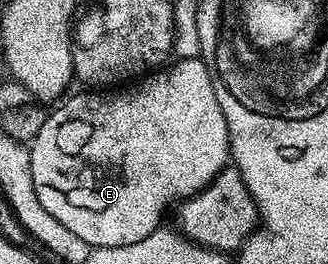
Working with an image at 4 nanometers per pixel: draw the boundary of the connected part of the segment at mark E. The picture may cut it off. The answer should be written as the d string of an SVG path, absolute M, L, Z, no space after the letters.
M200 56L182 57L174 60L156 71L150 72L148 76L138 80L132 87L125 87L120 91L81 92L85 93L75 94L70 101L62 100L56 106L58 109L54 113L52 110L46 116L43 127L39 127L39 135L35 135L28 150L31 179L35 183L35 195L39 195L39 203L43 203L43 211L47 211L47 215L55 215L55 219L59 219L59 223L63 223L63 227L67 227L67 231L75 231L75 235L79 235L79 239L83 239L83 243L87 243L90 247L123 247L124 244L137 243L139 240L145 239L162 224L161 216L164 215L165 208L169 204L172 206L174 202L185 201L189 197L194 197L200 189L206 189L220 175L222 169L226 168L227 162L230 160L227 119L223 119L223 107L219 107L219 99L215 95L215 87L209 69Z

